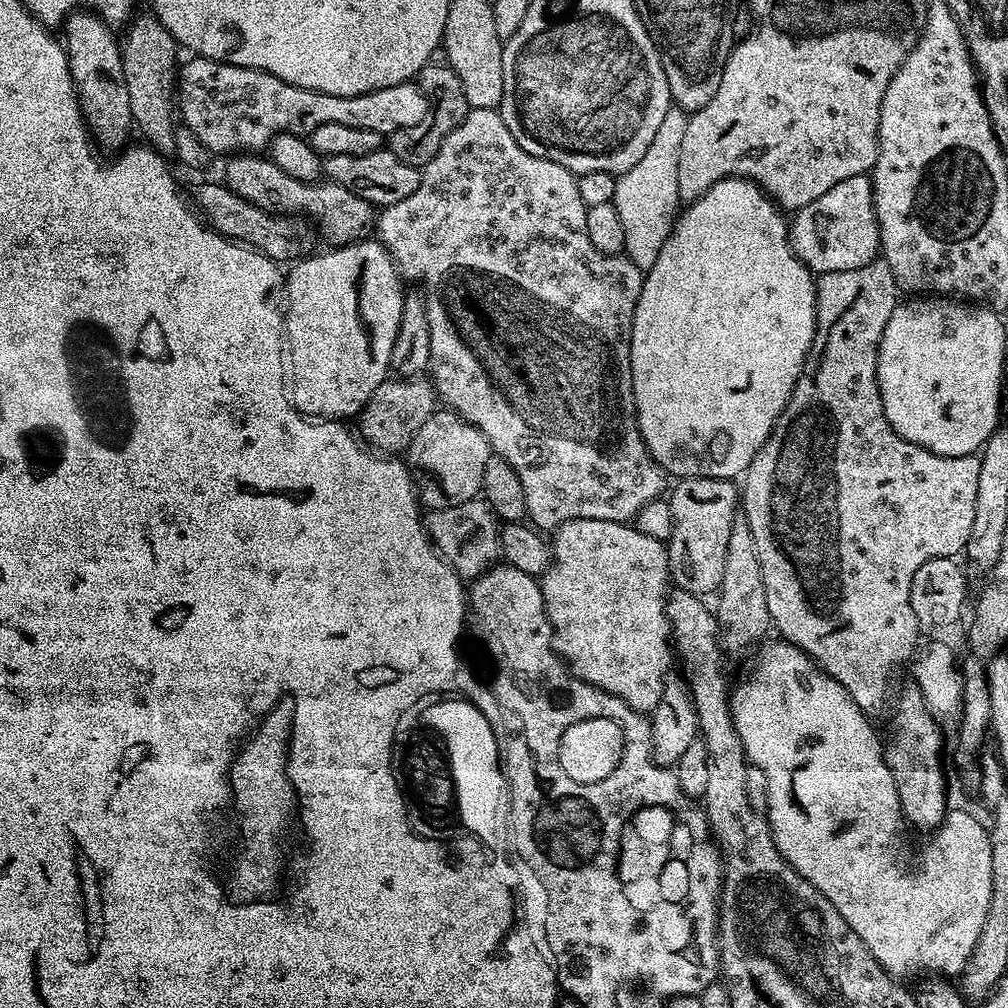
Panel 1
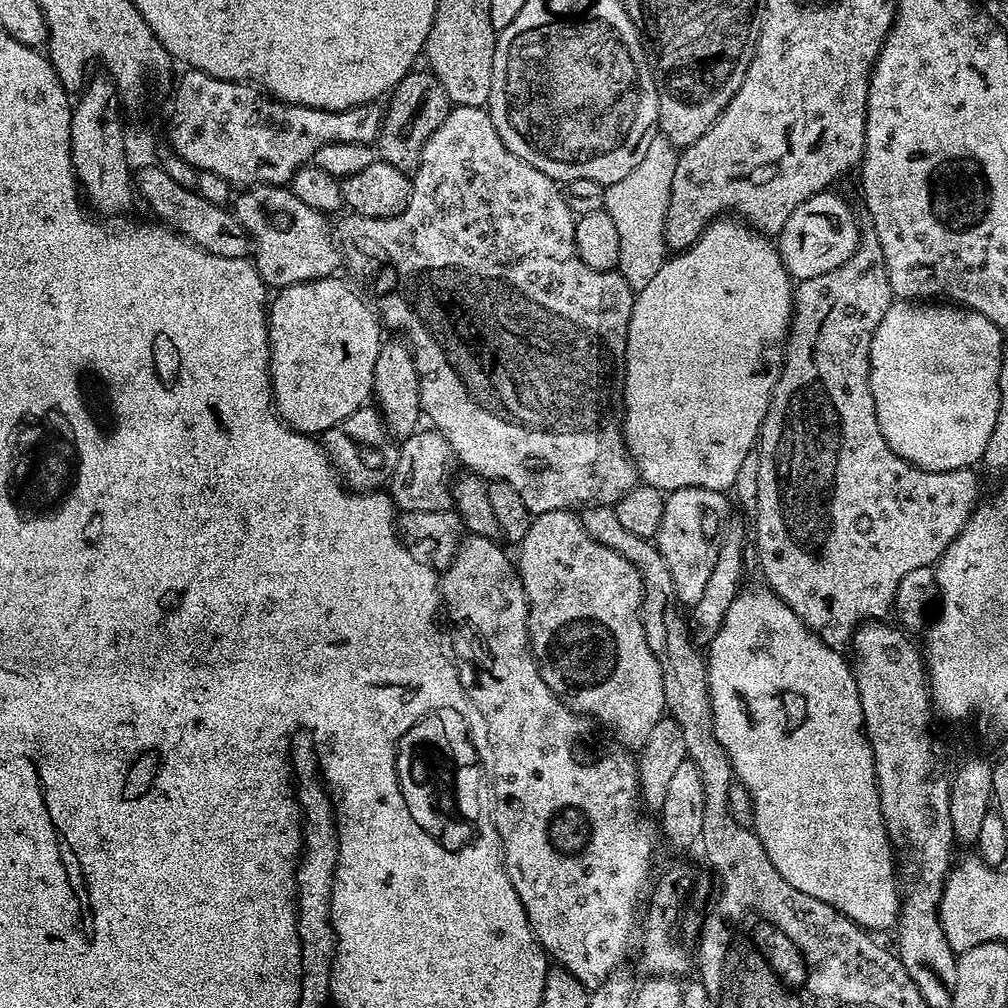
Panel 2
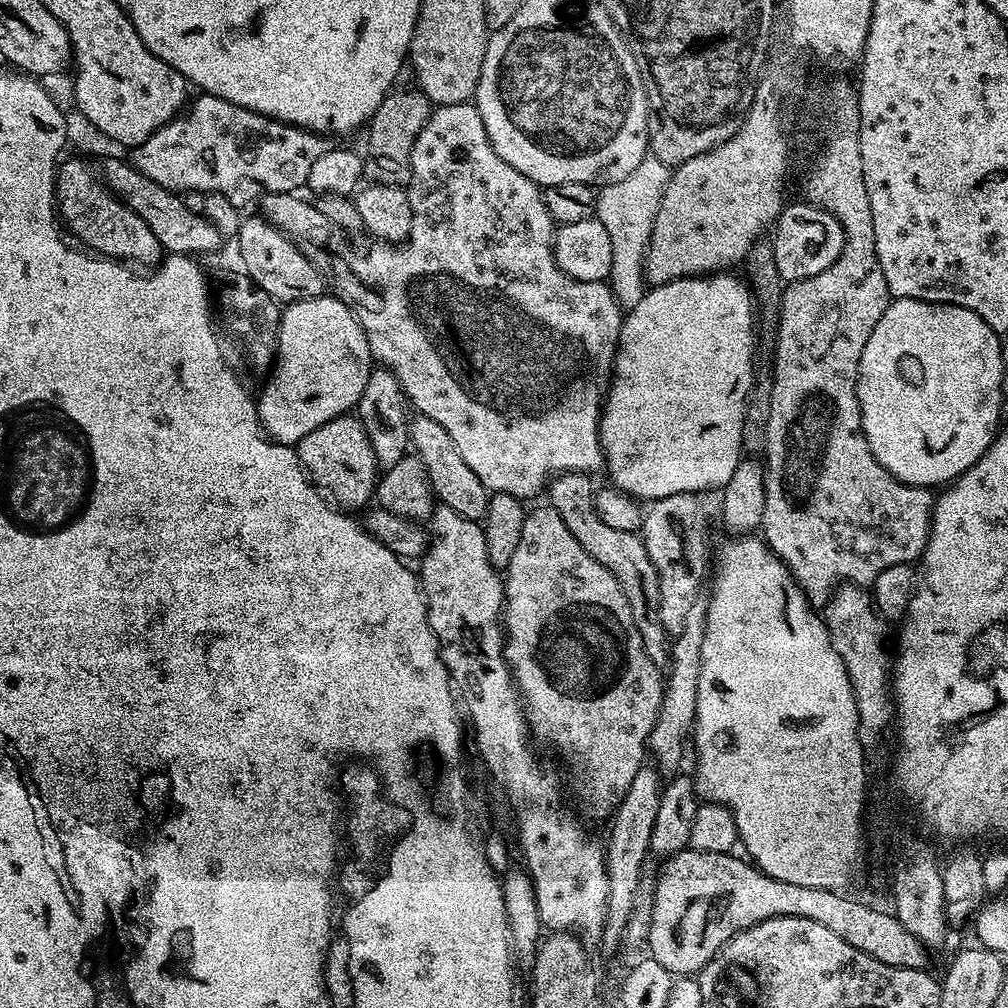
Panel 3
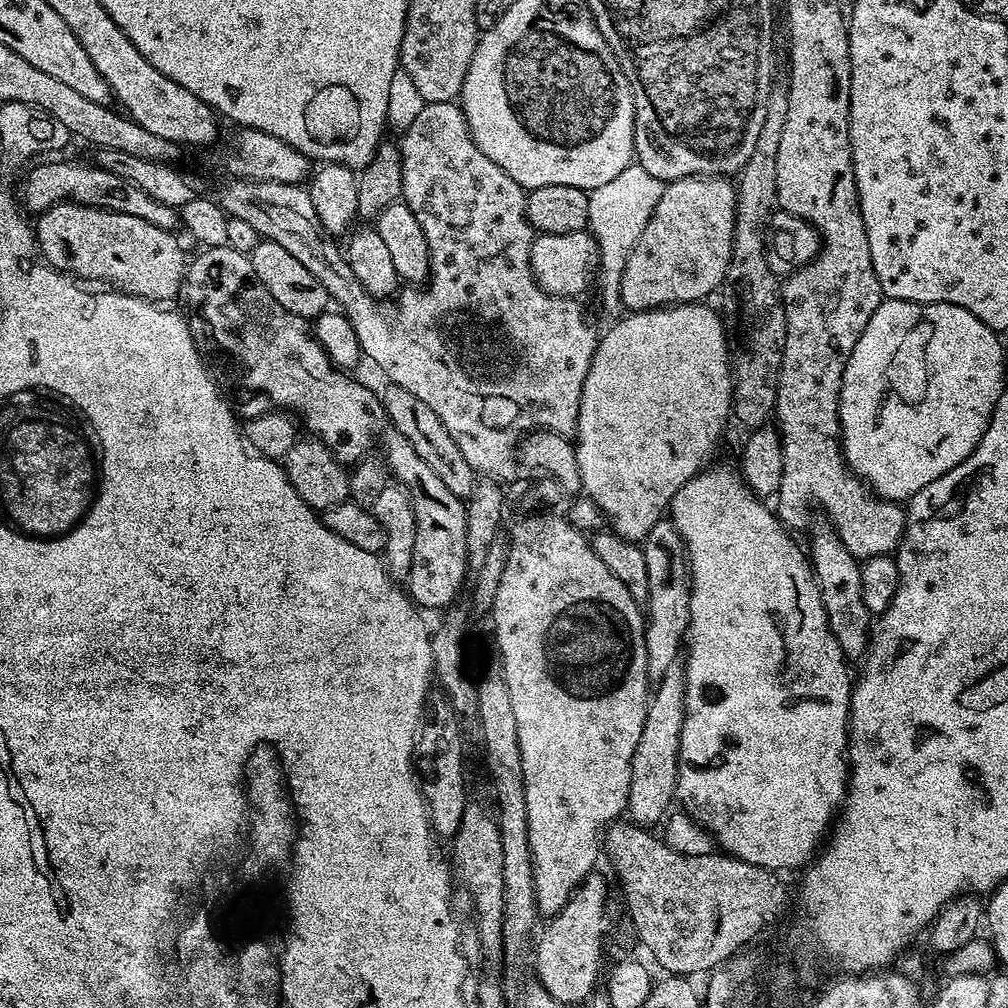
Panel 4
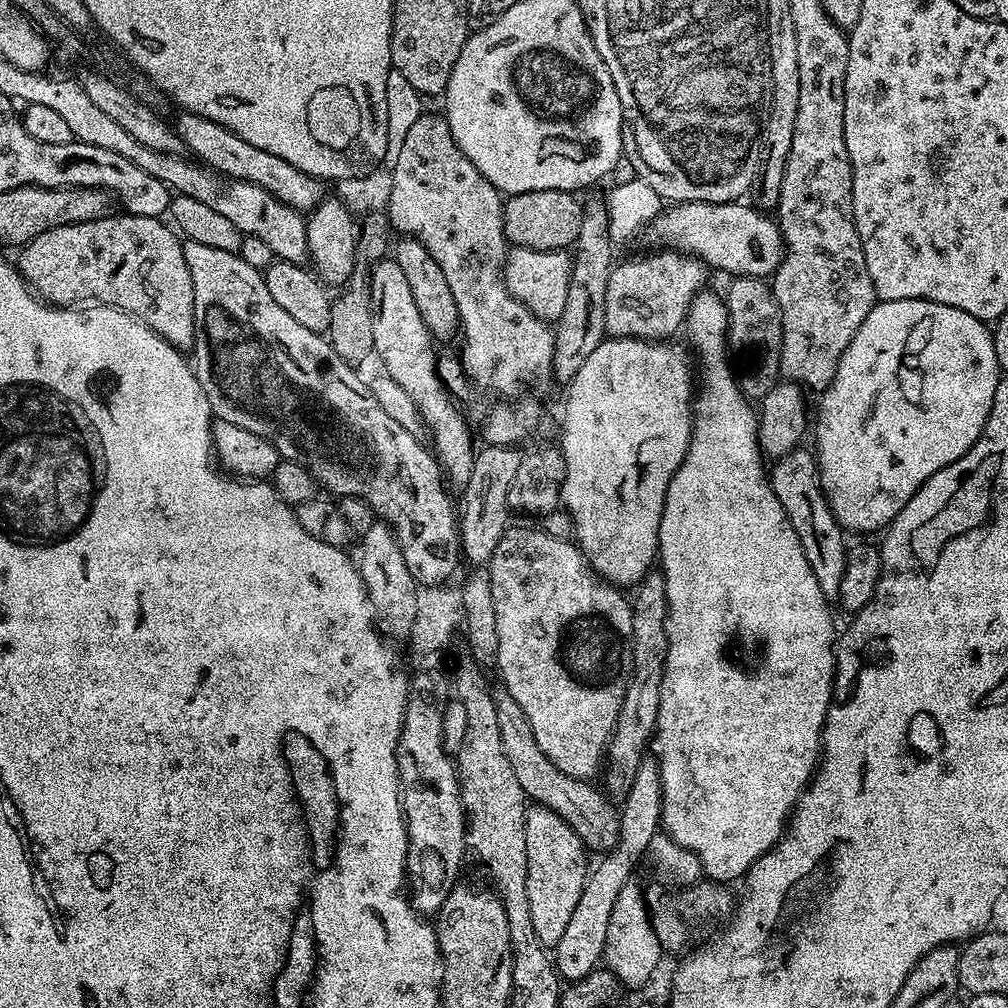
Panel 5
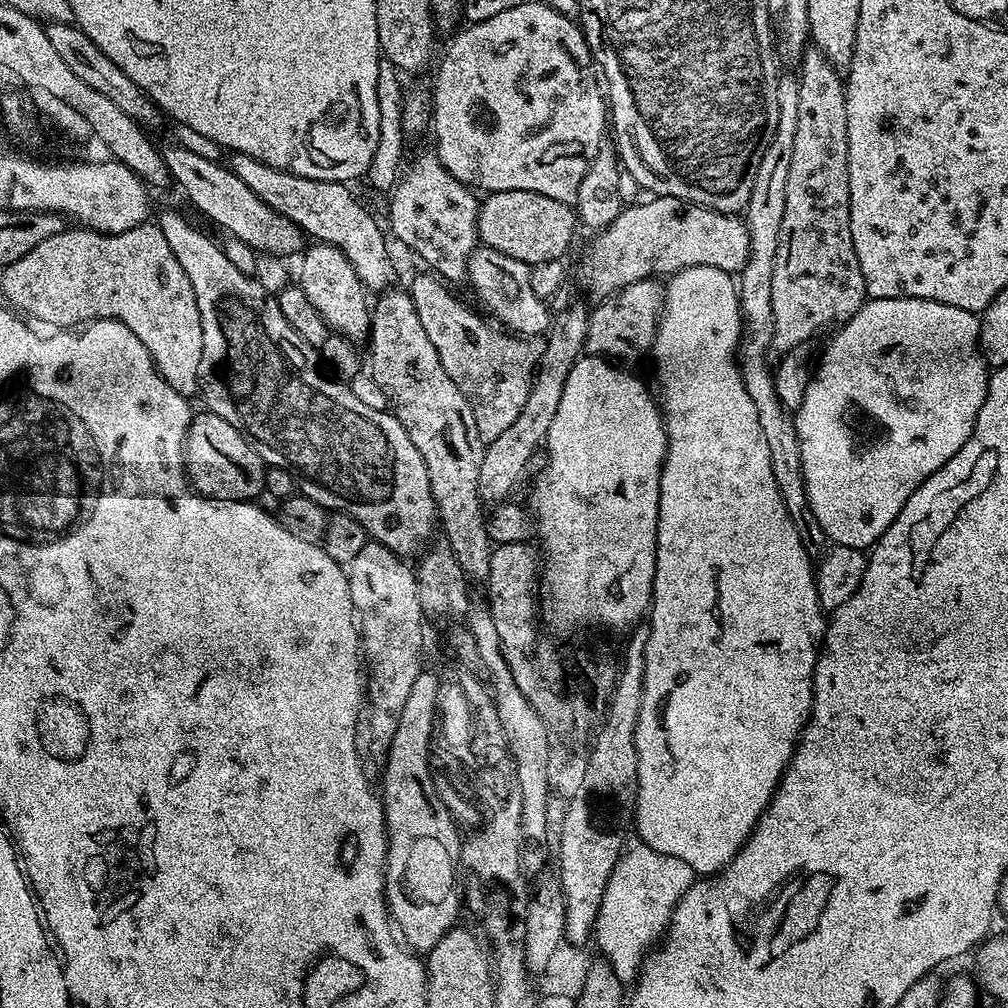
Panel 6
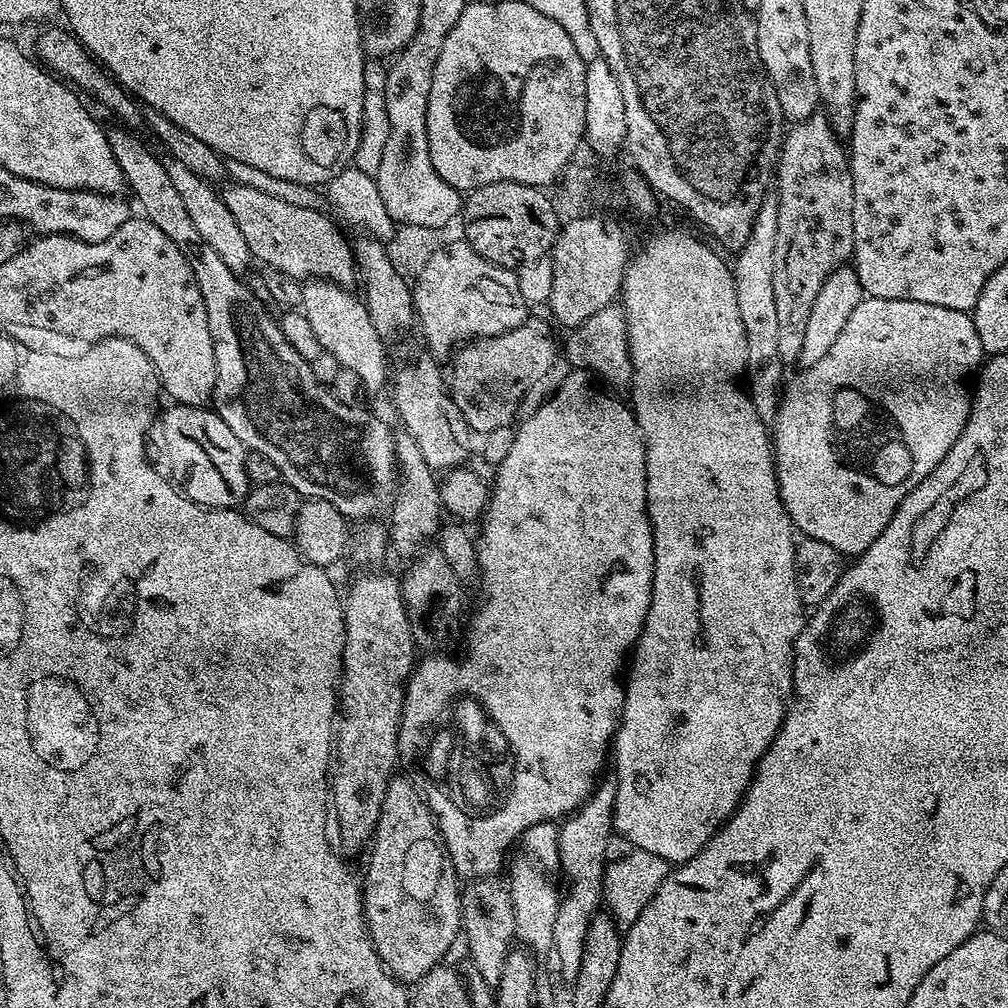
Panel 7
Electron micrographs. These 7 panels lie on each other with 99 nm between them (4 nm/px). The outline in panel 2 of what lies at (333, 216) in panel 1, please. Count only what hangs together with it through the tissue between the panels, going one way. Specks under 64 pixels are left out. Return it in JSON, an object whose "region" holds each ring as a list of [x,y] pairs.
{"region":[[[253,184],[239,195],[234,200],[234,211],[248,233],[258,274],[269,289],[279,290],[321,280],[337,271],[335,268],[342,264],[342,252],[334,239],[333,229],[332,232],[328,229],[329,217],[325,213],[306,206],[302,198],[292,193],[291,187],[279,184]]]}

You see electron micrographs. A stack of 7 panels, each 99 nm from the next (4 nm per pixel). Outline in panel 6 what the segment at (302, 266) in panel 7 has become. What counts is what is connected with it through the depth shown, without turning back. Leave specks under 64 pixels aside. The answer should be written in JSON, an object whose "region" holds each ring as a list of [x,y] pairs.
{"region":[[[172,144],[169,148],[165,147],[163,153],[164,161],[174,184],[176,180],[177,186],[188,195],[193,206],[208,219],[213,220],[214,223],[221,224],[227,235],[248,243],[257,253],[276,253],[277,256],[283,258],[288,256],[287,252],[292,252],[296,247],[298,247],[297,249],[301,247],[302,233],[300,228],[290,218],[276,212],[258,194],[252,192],[250,186],[246,186],[246,182],[242,182],[242,178],[238,178],[238,174],[232,172],[231,167],[224,165],[223,168],[218,161],[211,160],[210,157],[203,156],[202,153],[195,152],[194,149],[187,148],[184,144]]]}

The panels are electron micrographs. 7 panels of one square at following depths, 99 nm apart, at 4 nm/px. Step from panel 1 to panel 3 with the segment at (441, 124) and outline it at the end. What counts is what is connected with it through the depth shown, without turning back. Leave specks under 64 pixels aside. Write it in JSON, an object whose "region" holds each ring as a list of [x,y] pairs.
{"region":[[[395,89],[376,105],[375,114],[366,128],[366,150],[364,149],[364,175],[369,183],[407,187],[411,180],[410,154],[422,126],[429,120],[432,103],[419,89]]]}

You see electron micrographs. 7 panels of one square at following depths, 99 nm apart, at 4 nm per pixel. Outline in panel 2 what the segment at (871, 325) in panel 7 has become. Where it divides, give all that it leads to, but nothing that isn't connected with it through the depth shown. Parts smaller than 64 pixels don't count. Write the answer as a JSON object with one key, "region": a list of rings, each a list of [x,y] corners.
{"region":[[[897,299],[888,307],[870,342],[870,394],[874,394],[882,438],[894,454],[928,472],[953,472],[983,461],[994,418],[998,418],[998,370],[1004,339],[1002,329],[990,318],[952,302]]]}

